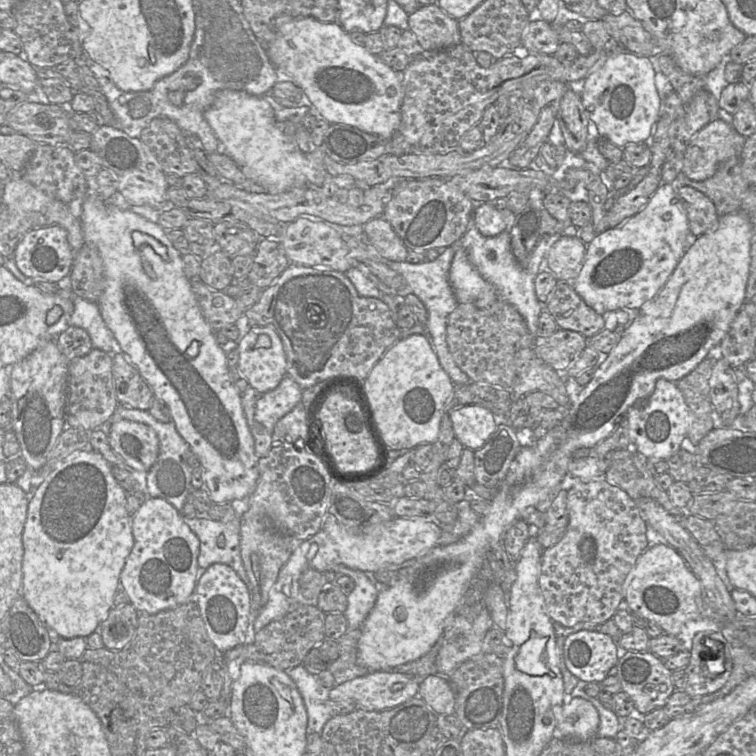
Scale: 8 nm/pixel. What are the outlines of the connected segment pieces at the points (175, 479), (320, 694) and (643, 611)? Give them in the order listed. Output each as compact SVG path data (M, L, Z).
M122 404L117 406L114 414L108 420L106 425L102 425L98 429L106 432L106 428L109 424L124 419L149 425L157 433L160 443L160 451L157 461L146 474L148 494L153 498L165 499L173 505L177 511L182 513L186 498L193 489L192 468L187 462L187 454L190 450L189 444L178 433L172 421L162 423L156 420L148 411L127 407Z
M303 665L285 671L293 680L303 699L307 716L307 735L321 734L327 721L334 716L334 712L326 706L326 692L322 690L316 676L308 673Z
M666 543L650 544L636 559L623 583L623 605L632 614L655 622L664 633L676 636L683 624L702 612L702 588L682 556Z

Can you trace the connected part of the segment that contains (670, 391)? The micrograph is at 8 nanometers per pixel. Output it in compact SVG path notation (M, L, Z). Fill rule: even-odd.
M660 378L653 393L642 406L630 407L627 411L629 437L638 453L648 459L667 461L683 448L690 428L688 406L677 383Z

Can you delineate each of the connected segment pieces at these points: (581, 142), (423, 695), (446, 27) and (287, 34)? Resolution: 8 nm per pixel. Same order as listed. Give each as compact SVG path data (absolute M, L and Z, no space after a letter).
M569 88L559 100L557 120L564 136L567 151L582 152L588 142L589 117L581 96Z
M428 675L419 679L418 696L436 713L455 713L454 691L445 676Z
M422 5L409 14L409 29L424 50L438 51L461 43L458 20L438 5Z
M281 16L276 19L276 33L274 39L268 44L267 56L275 68L280 72L284 79L292 80L297 86L299 86L311 103L316 107L319 113L322 115L328 123L345 123L347 125L354 126L359 130L376 135L378 137L388 139L390 138L401 122L401 105L404 98L404 88L402 83L402 72L396 72L385 63L381 61L378 56L375 56L368 52L364 45L359 45L352 41L346 32L338 22L325 23L312 17L290 17Z

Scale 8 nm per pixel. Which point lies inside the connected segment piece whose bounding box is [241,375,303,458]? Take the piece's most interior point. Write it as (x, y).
(262, 410)

